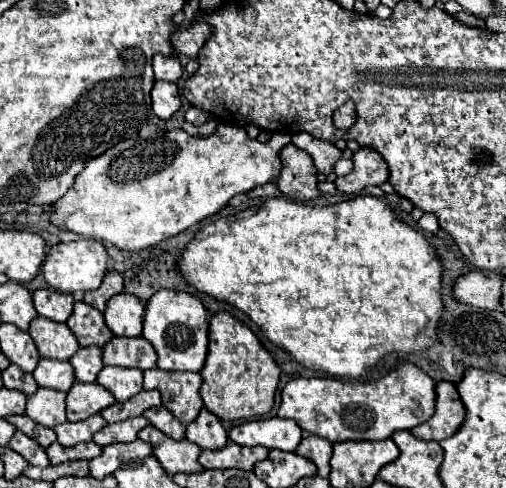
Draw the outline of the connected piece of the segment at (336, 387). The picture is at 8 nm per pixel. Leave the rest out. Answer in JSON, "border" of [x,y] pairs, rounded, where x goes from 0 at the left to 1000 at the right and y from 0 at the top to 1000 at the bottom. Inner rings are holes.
{"border":[[[783,740],[775,760],[751,777],[708,781],[708,777],[660,777],[660,773],[621,773],[621,777],[577,777],[557,797],[557,822],[549,855],[581,859],[597,883],[640,895],[656,908],[731,900],[767,900],[779,883],[814,879],[838,867],[862,830],[858,781],[810,740]]]}

